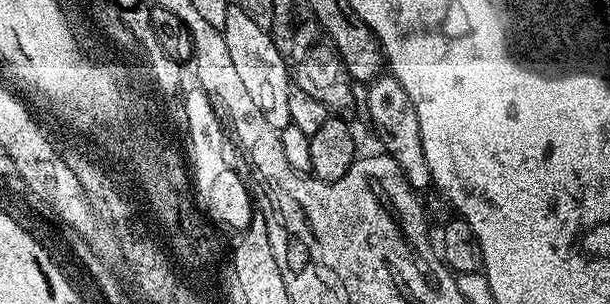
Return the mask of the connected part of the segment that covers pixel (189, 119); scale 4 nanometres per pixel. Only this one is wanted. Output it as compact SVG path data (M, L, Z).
M194 67L179 69L177 84L183 98L183 114L191 146L189 164L196 199L199 198L213 221L233 229L234 232L245 230L253 219L255 208L251 206L249 192L240 182L240 176L229 169L227 164L225 154L227 132L220 113L213 105L212 99L207 96L207 92L204 91L199 74Z

